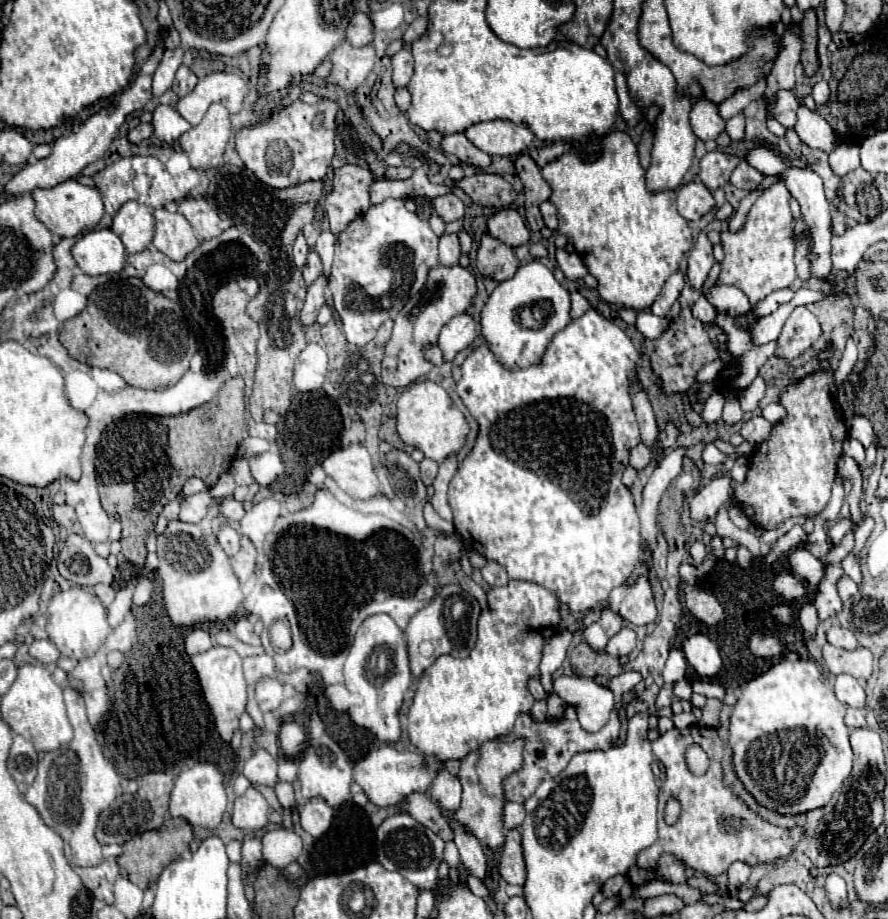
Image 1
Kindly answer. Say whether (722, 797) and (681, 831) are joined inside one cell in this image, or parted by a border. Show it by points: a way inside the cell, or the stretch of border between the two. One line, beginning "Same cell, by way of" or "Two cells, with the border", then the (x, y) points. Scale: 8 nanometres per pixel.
Same cell, by way of (698, 805)

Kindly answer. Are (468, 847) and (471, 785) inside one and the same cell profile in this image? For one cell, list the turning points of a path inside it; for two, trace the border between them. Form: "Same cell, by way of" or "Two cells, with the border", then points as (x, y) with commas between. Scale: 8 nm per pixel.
Two cells, with the border (455, 811), (455, 819), (458, 822), (464, 823), (464, 826), (467, 826), (468, 830), (484, 846)

